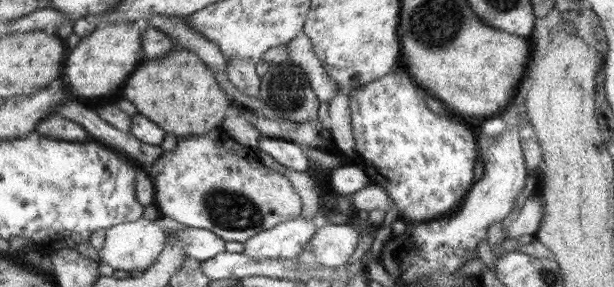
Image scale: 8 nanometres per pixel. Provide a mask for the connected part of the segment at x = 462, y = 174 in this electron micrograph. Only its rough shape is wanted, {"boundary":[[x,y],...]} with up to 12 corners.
{"boundary":[[407,72],[351,89],[352,154],[399,218],[430,222],[479,175],[478,130]]}

